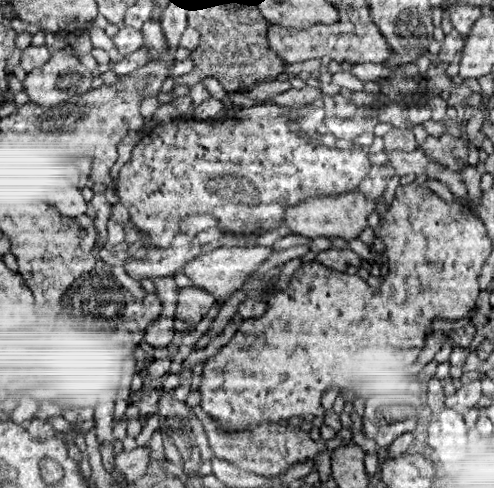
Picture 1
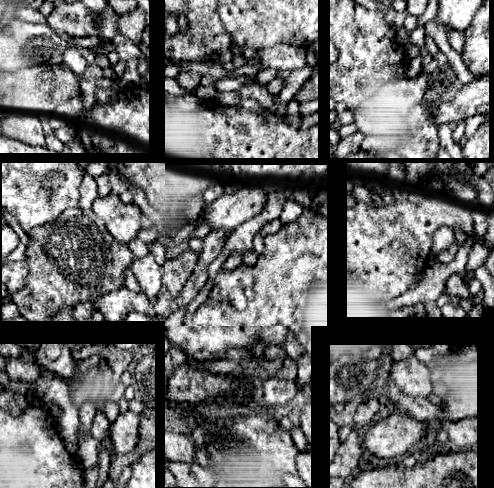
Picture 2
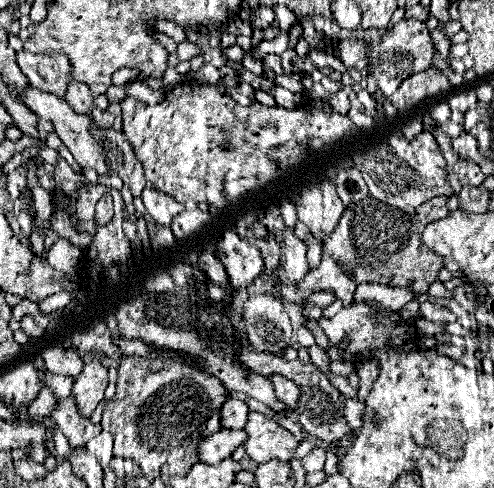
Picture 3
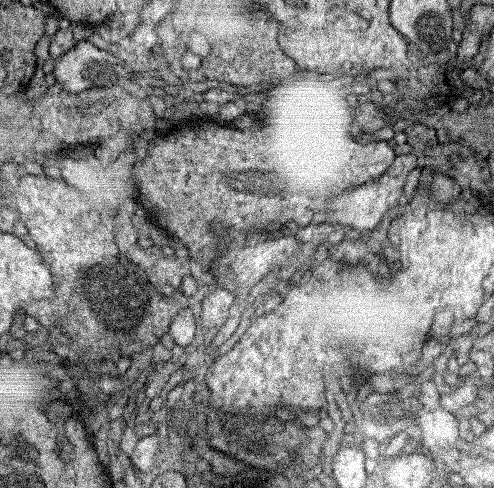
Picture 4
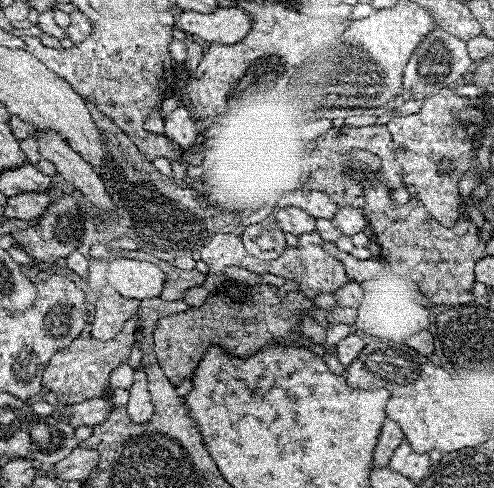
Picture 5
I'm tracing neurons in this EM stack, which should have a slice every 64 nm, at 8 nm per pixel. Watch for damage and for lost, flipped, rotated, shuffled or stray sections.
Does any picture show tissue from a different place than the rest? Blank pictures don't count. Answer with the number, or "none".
5

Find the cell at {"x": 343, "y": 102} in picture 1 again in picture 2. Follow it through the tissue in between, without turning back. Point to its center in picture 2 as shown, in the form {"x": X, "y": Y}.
{"x": 313, "y": 106}

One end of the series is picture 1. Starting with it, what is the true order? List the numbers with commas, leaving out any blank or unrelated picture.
1, 4, 2, 3

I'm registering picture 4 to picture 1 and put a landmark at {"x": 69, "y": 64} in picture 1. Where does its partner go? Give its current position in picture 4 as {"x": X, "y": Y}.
{"x": 91, "y": 54}

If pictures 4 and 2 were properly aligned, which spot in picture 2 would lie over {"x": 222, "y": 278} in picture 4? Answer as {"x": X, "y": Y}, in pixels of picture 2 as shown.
{"x": 180, "y": 231}

